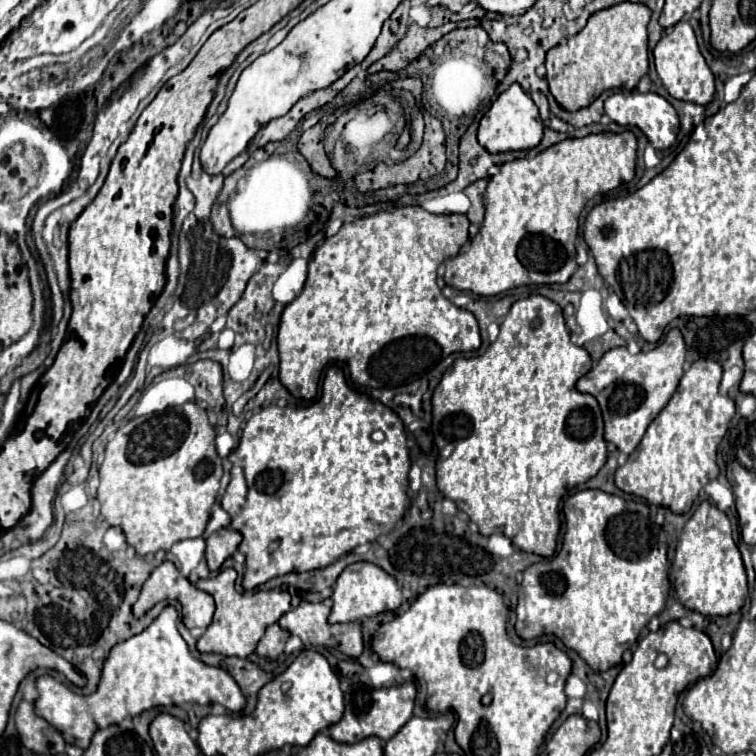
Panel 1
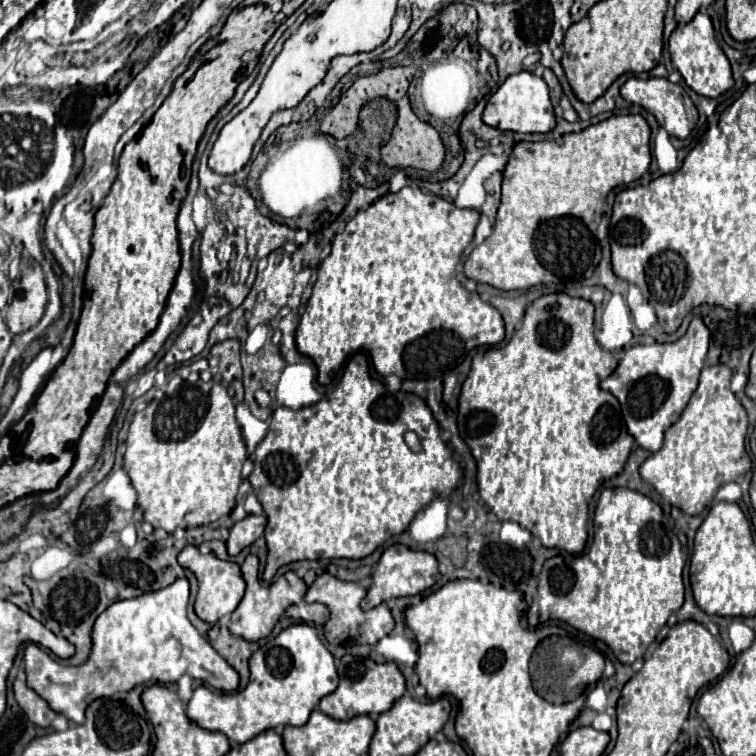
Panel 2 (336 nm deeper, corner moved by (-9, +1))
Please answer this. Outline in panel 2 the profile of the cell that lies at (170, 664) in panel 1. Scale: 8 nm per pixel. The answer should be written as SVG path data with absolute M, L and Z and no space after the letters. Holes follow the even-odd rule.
M179 578L175 584L159 592L111 604L111 608L95 620L91 656L81 666L57 664L39 646L29 644L25 648L27 686L35 688L35 692L39 692L39 696L43 696L43 700L65 718L71 716L71 712L79 712L79 708L87 708L97 698L113 696L115 692L129 692L145 682L177 682L183 674L203 680L217 690L237 690L239 674L189 622L187 602L189 582L187 578Z

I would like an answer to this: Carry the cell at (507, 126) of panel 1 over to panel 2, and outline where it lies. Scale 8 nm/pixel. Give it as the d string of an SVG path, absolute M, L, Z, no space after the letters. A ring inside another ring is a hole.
M519 72L509 76L499 90L487 100L483 122L487 126L493 126L497 130L511 130L511 132L549 132L555 128L555 114L549 100L549 90L543 78L531 74L531 72Z

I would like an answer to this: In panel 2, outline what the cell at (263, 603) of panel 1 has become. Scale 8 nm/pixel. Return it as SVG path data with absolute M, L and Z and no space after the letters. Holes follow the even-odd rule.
M249 554L241 564L241 576L243 576L243 580L247 584L247 590L245 590L243 600L239 602L239 606L231 614L231 624L229 624L229 632L233 636L241 636L247 642L259 642L259 640L267 638L271 634L271 630L275 628L277 620L281 618L281 614L289 606L299 604L303 600L305 592L307 592L305 582L295 572L287 572L287 574L279 576L279 580L271 582L269 586L261 586L257 574L259 574L259 560L257 560L257 556Z

